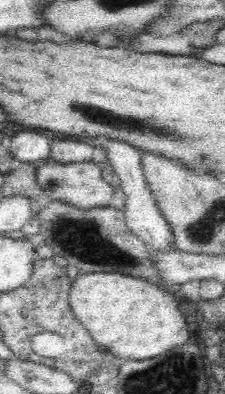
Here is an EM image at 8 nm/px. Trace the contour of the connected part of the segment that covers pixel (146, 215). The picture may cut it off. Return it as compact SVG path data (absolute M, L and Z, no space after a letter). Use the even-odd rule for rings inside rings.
M104 139L101 145L106 153L106 161L115 170L115 173L121 180L121 188L125 192L126 201L125 221L130 230L134 231L146 245L154 247L154 250L167 250L168 247L174 246L173 234L170 227L164 220L162 213L156 206L154 197L150 189L146 186L145 178L143 177L143 170L141 167L140 149L132 146L131 144L116 140Z

